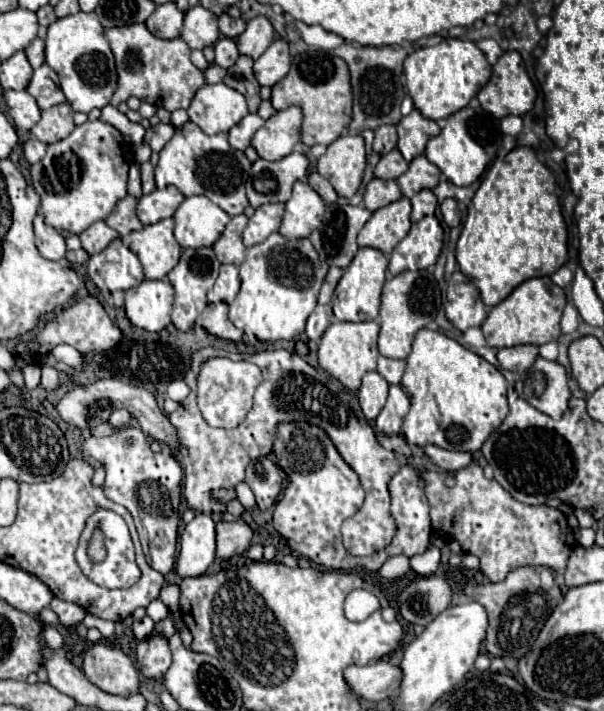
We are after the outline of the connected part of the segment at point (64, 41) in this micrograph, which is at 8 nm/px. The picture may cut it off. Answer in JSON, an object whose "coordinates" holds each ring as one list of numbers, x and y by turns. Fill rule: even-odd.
{"coordinates":[[94,12,64,16,48,26,46,64,58,74,60,88,76,112,88,114,90,110,104,108,110,102,116,84,114,56,104,36,104,28]]}

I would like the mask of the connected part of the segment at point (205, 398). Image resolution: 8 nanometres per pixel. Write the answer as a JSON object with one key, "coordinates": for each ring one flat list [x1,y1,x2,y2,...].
{"coordinates":[[208,358,200,366,198,374,198,394,196,402,202,412,206,424,216,428,232,428,243,421,253,405,253,396,256,386,262,382,260,368,252,362,240,360,234,362,230,358]]}

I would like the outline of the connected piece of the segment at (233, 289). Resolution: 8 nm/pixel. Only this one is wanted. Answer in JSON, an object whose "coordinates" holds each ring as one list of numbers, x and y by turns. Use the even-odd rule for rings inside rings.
{"coordinates":[[222,264,218,280,216,280,216,284,207,294,208,304,226,302,228,304,228,314,230,314,230,304,236,298,238,290,240,290,238,266,234,266,234,264]]}

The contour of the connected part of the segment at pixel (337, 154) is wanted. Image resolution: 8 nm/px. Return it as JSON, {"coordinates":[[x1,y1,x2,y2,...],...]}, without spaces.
{"coordinates":[[340,136,334,140,326,154,318,158,318,172,330,180,338,196,350,198,362,182,366,166,364,154,364,138,356,136]]}

